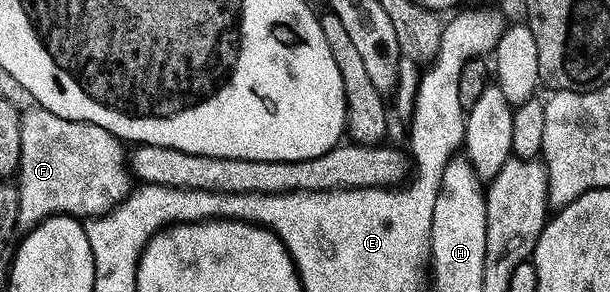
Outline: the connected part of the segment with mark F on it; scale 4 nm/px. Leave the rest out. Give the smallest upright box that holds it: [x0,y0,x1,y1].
[17,125,127,228]

